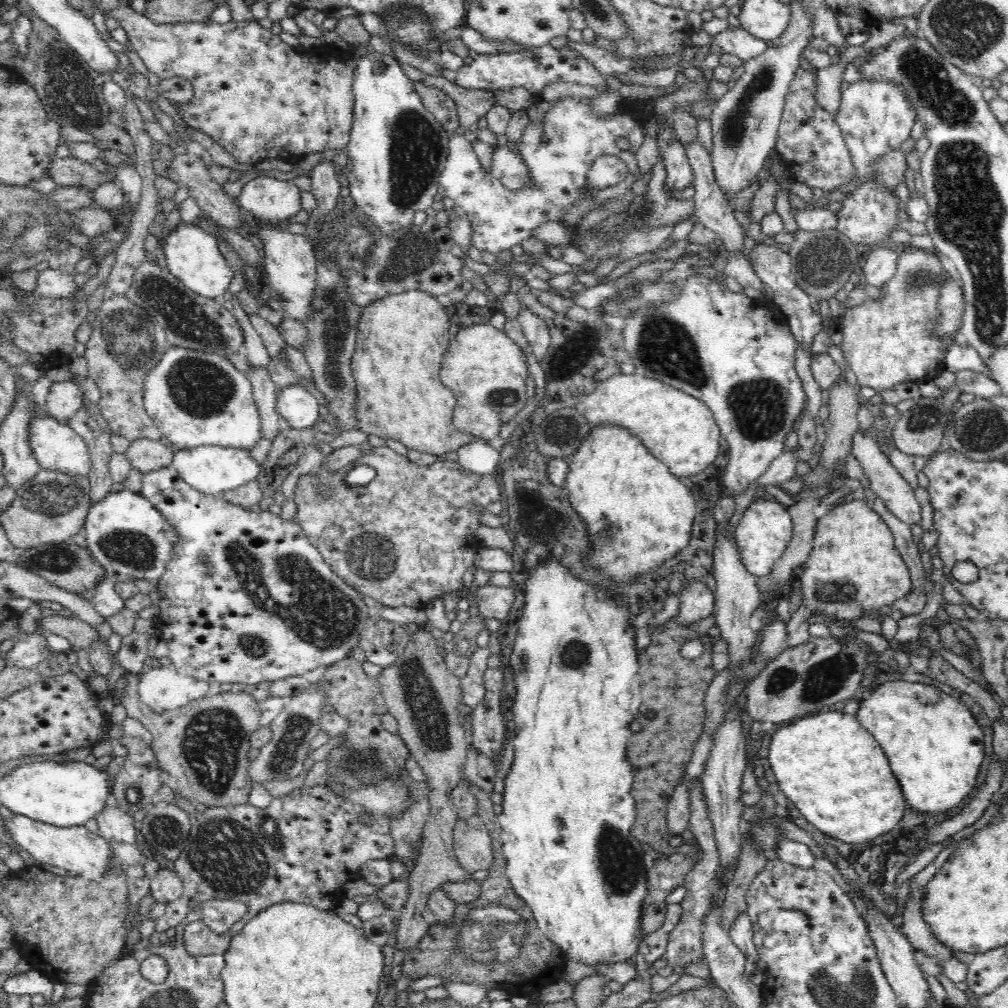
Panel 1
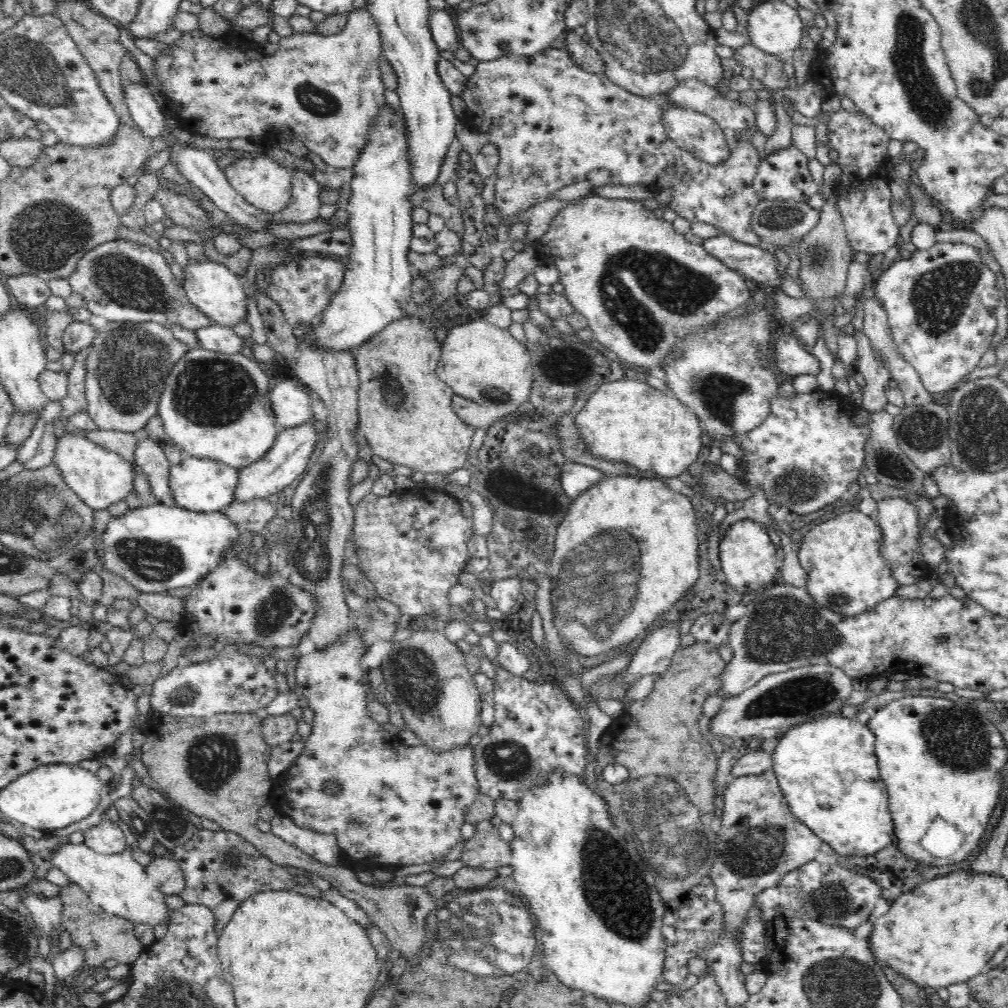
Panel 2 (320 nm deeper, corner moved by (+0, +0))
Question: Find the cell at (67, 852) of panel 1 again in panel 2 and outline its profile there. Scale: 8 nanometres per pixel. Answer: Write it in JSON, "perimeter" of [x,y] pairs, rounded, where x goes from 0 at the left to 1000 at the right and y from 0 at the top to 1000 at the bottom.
{"perimeter":[[[66,836],[54,845],[52,859],[59,861],[71,876],[81,880],[94,898],[107,907],[120,909],[137,917],[159,919],[169,915],[170,904],[165,899],[165,888],[150,873],[144,859],[133,854],[129,845],[118,847],[97,847],[84,836]]]}

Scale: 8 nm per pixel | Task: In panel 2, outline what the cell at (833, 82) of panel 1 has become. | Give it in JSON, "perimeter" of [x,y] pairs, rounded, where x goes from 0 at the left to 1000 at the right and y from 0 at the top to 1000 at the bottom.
{"perimeter":[[[746,42],[729,48],[728,52],[727,58],[736,65],[744,67],[748,77],[760,86],[772,92],[783,86],[782,76],[778,72],[777,62],[773,56],[752,49]]]}

